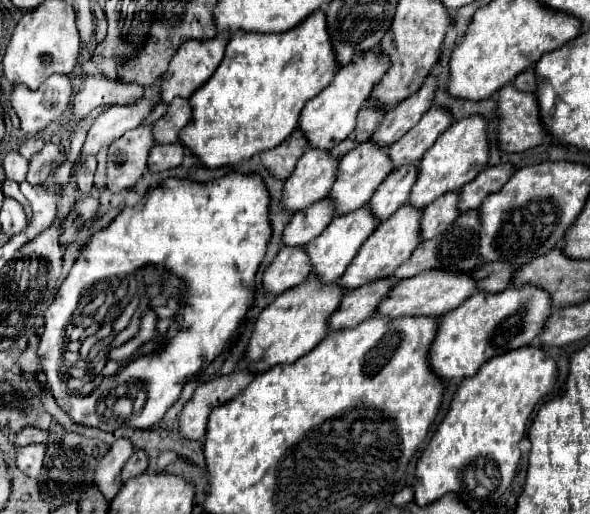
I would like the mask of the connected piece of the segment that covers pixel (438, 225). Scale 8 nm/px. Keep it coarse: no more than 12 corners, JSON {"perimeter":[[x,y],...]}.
{"perimeter":[[458,193],[426,205],[420,237],[432,239],[458,217]]}

